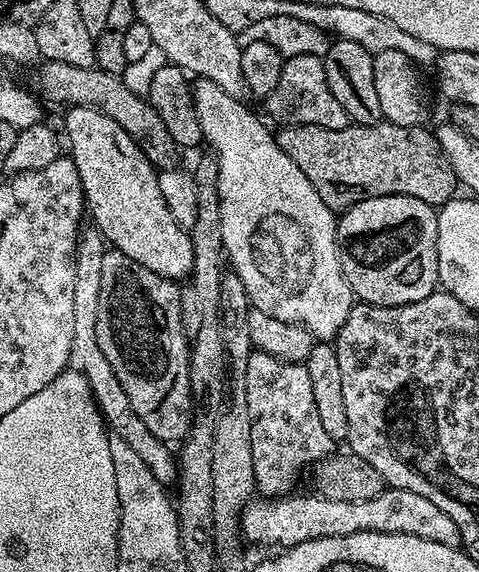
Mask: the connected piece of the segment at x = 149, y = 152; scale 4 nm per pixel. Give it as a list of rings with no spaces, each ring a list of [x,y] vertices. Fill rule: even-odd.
[[[44,61],[41,66],[39,96],[45,102],[53,101],[56,105],[64,105],[63,107],[81,105],[102,111],[102,115],[110,115],[110,119],[114,119],[122,131],[134,138],[146,159],[150,159],[157,170],[170,169],[177,164],[178,146],[174,139],[170,139],[170,131],[166,131],[162,119],[158,119],[158,111],[154,111],[147,99],[134,95],[134,91],[126,87],[123,76],[107,73],[99,67],[70,67],[70,63],[57,61]]]

